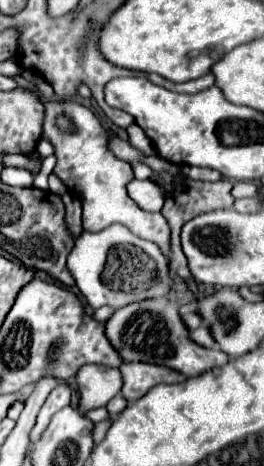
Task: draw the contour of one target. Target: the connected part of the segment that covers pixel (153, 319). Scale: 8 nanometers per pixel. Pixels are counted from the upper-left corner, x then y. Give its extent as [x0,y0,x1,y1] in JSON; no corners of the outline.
[106,270,228,376]

